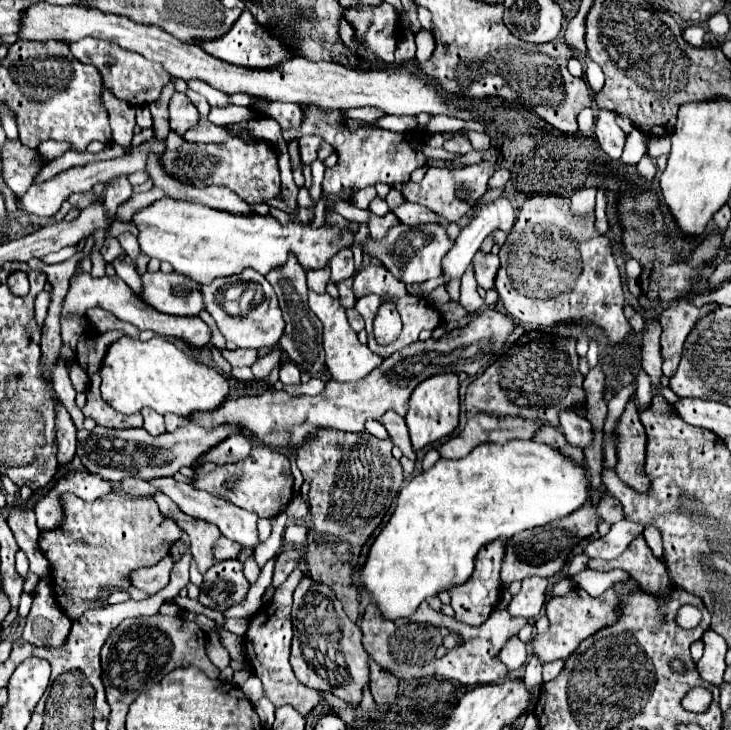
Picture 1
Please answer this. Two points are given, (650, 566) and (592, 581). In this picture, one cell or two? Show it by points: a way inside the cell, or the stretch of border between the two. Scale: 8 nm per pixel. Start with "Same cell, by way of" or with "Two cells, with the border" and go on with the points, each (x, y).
Two cells, with the border (588, 569), (593, 569), (601, 572), (608, 572), (614, 569), (621, 569), (626, 570), (632, 577)

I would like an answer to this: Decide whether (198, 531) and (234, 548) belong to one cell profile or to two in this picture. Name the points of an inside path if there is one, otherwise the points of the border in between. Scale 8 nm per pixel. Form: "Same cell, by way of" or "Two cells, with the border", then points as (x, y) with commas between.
Two cells, with the border (216, 561), (212, 553), (212, 547), (215, 543), (215, 540), (218, 540), (222, 535)

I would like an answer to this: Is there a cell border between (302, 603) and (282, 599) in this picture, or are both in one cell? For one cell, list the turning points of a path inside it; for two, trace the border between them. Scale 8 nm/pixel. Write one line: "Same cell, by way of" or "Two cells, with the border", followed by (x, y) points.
Two cells, with the border (307, 574), (303, 576), (293, 594), (291, 610), (294, 634), (291, 642), (289, 662), (297, 680), (301, 683)

